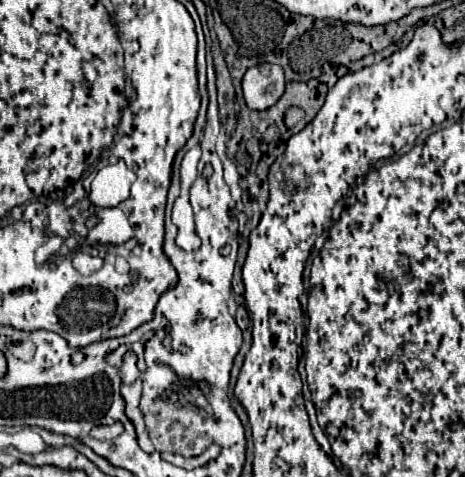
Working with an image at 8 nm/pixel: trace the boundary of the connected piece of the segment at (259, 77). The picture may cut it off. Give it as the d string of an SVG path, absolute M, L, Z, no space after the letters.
M262 63L250 67L242 79L244 99L250 109L264 111L272 107L284 93L284 71L280 65Z

